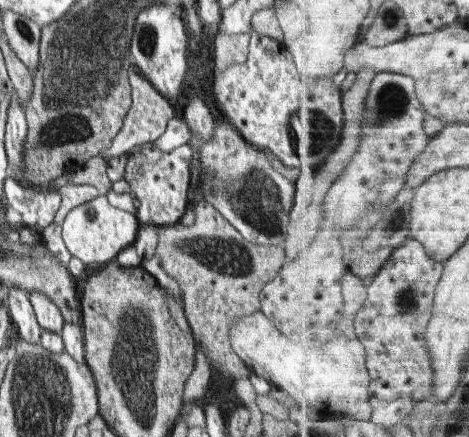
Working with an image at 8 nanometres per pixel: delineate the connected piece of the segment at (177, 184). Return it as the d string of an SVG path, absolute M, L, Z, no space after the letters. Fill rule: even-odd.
M153 141L143 143L141 154L128 155L127 166L122 183L128 183L128 190L135 199L139 199L137 208L138 221L141 224L169 226L180 222L189 207L189 187L191 185L191 163L194 151L188 144L179 146L170 151L160 149Z

